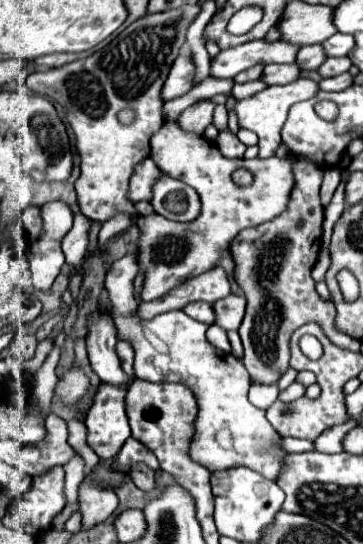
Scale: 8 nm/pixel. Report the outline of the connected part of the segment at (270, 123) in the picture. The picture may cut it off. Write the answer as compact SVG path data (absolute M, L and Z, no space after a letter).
M298 78L296 82L290 82L286 86L268 86L266 90L258 92L256 96L236 102L236 114L238 114L240 126L258 134L258 148L260 148L258 156L262 156L262 158L274 156L274 152L278 150L278 146L282 142L280 140L280 130L282 130L282 126L284 126L284 122L288 118L290 106L294 106L296 102L314 98L318 94L318 90L320 90L318 82L314 82L310 78Z

